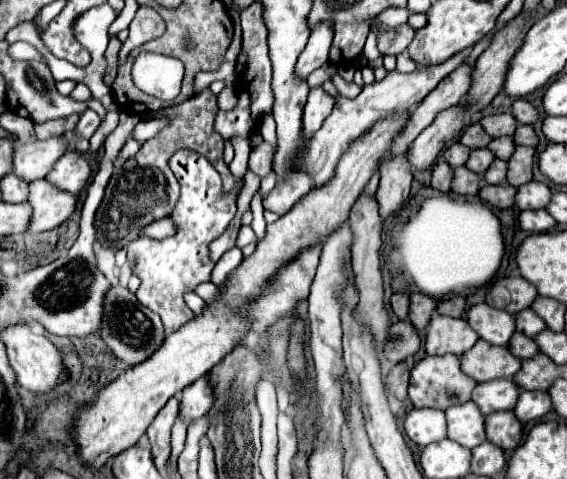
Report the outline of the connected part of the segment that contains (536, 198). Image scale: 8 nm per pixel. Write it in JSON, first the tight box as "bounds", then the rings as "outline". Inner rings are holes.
{"bounds":[517,183,551,209],"outline":[[[525,183],[517,189],[517,207],[519,209],[543,209],[547,207],[547,201],[551,199],[551,189],[545,183]]]}

